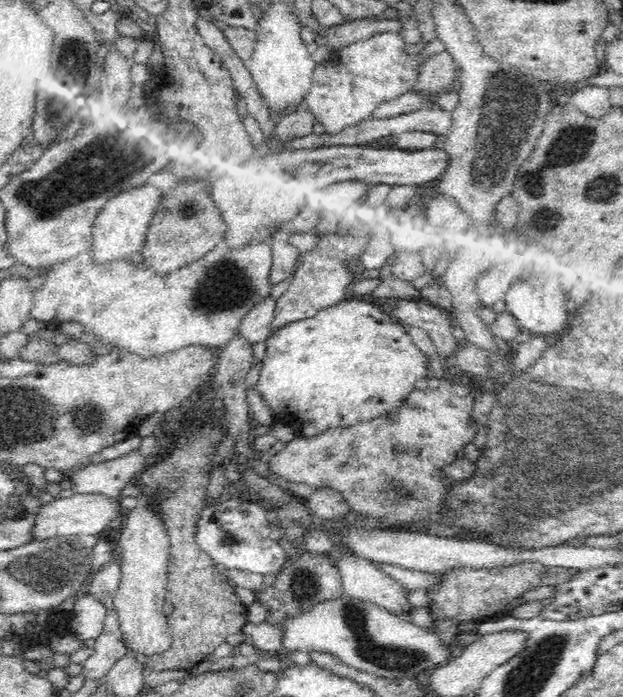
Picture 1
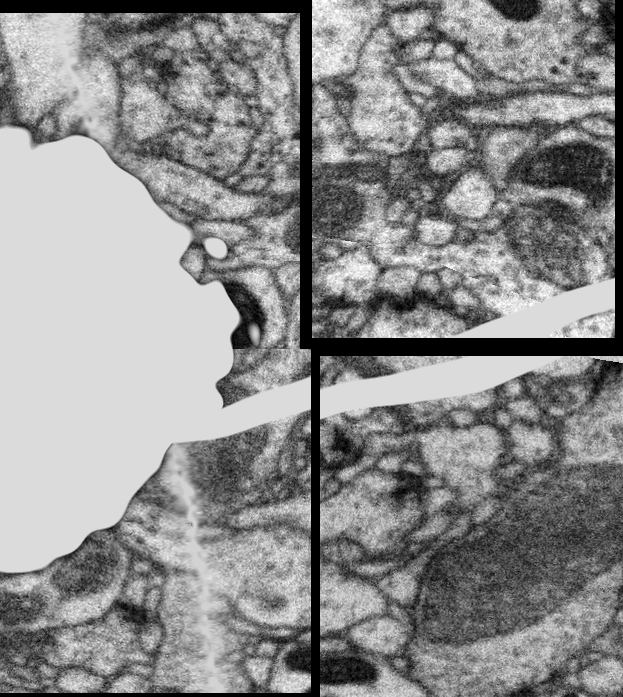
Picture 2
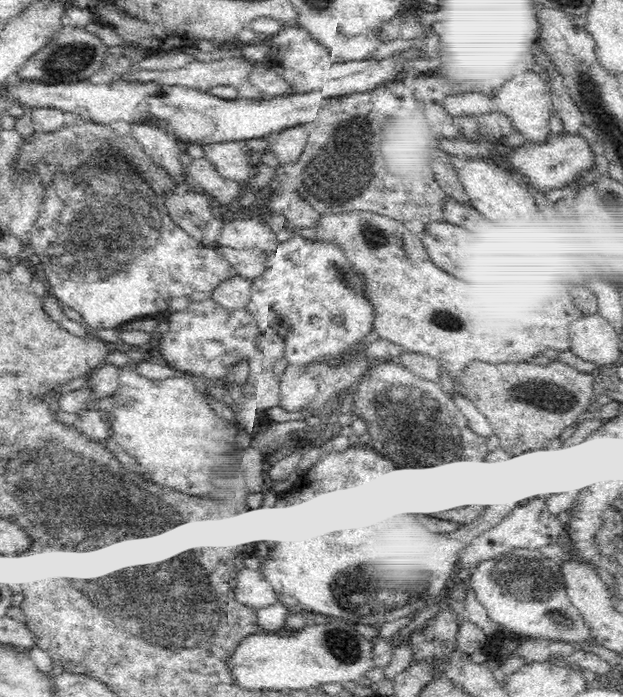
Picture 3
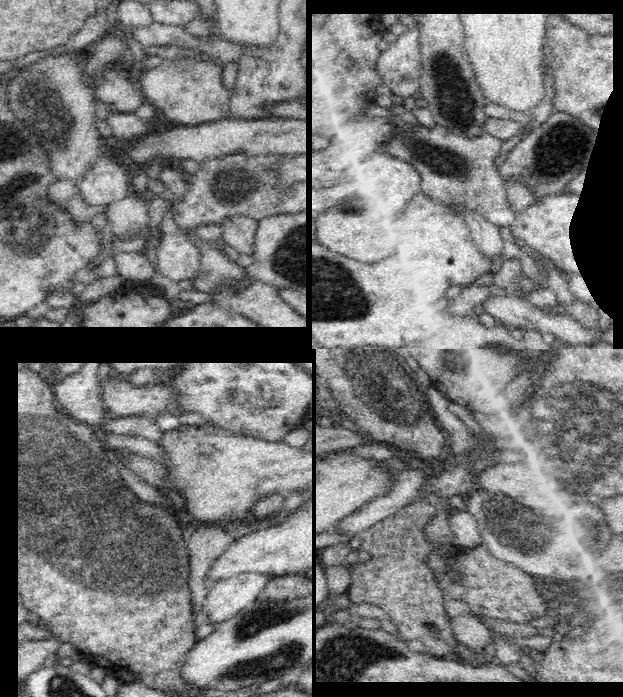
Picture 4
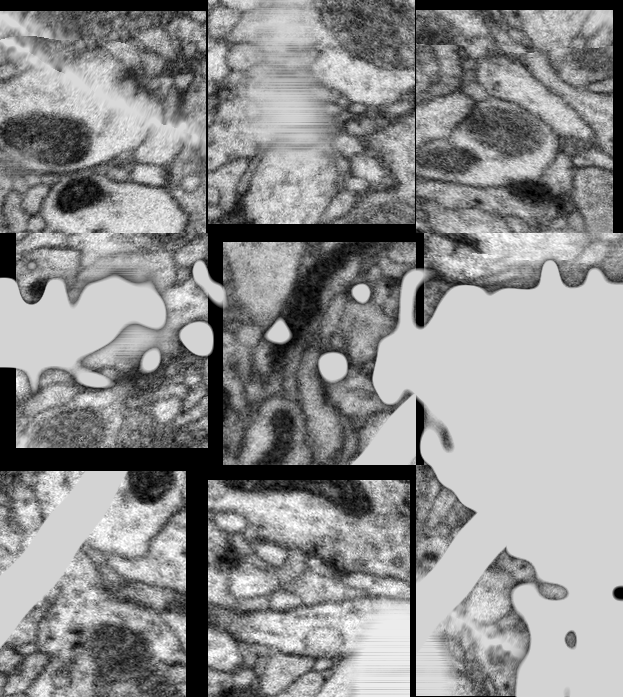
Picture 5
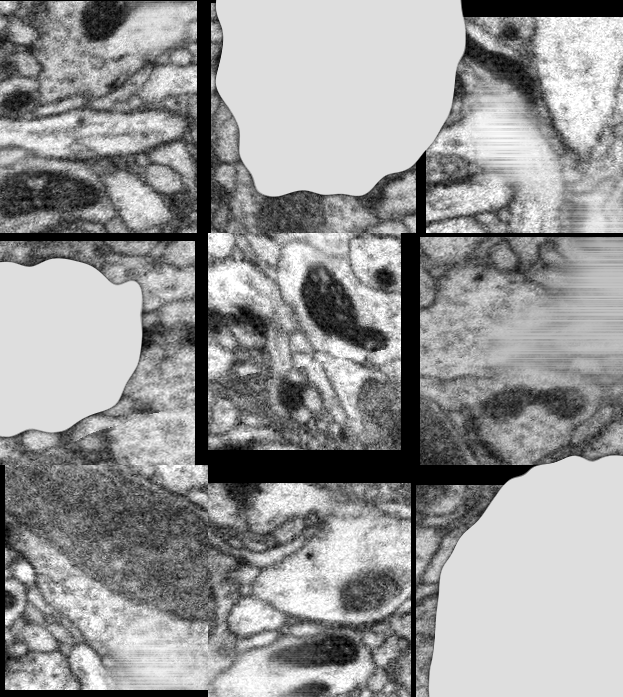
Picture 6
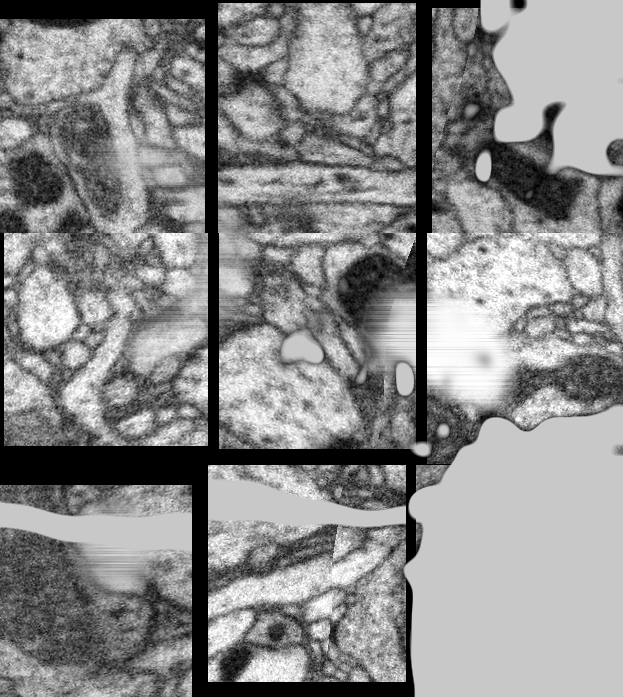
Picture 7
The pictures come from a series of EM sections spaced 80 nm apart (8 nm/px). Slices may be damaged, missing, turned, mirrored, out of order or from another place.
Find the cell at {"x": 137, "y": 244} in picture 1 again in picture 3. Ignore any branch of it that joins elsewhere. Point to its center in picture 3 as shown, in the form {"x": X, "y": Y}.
{"x": 495, "y": 192}

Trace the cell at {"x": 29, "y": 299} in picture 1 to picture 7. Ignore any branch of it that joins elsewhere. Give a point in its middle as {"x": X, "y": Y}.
{"x": 583, "y": 269}

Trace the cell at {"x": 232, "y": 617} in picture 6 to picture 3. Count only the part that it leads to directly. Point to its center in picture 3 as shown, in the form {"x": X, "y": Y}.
{"x": 252, "y": 590}

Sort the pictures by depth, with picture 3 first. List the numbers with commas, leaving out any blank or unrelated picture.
3, 5, 6, 2, 4, 7, 1

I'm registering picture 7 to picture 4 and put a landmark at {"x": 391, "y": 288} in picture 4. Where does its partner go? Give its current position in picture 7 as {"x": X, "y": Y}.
{"x": 459, "y": 287}

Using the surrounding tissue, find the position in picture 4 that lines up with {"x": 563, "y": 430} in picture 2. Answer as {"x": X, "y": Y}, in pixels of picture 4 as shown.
{"x": 43, "y": 385}

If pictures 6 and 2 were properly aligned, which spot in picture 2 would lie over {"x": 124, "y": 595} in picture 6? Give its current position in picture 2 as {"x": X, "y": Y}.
{"x": 521, "y": 627}

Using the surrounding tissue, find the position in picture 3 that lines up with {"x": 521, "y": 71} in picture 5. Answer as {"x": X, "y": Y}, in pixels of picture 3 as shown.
{"x": 512, "y": 520}

